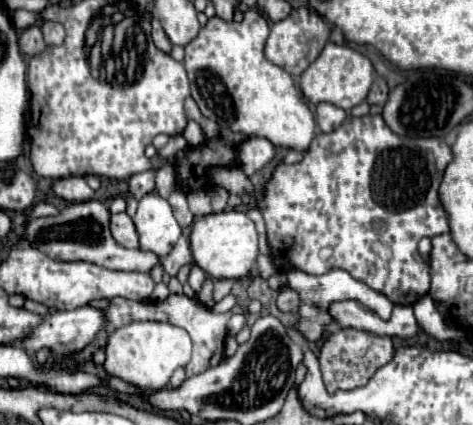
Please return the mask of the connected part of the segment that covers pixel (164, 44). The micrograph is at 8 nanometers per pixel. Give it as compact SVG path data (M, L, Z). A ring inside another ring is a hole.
M153 19L153 41L155 41L155 45L163 51L163 53L171 53L171 43L169 43L169 39L167 39L167 35L165 35L165 31L161 29L161 25L159 25L159 21L157 19Z

